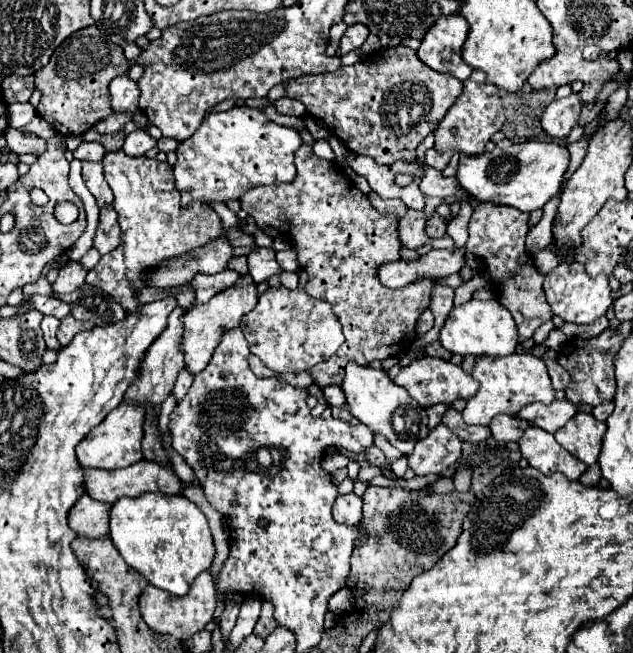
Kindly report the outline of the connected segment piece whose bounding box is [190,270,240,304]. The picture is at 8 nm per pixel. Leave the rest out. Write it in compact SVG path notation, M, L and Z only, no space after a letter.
M222 270L218 274L196 274L192 280L190 280L190 286L194 288L196 292L196 304L204 304L208 302L214 294L226 290L228 286L232 286L236 280L240 278L240 274L232 272L232 270Z

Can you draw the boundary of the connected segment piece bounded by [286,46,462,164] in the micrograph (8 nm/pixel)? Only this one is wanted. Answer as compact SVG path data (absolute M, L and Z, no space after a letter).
M394 46L382 48L370 56L366 62L356 62L352 66L340 66L336 72L326 74L304 74L286 82L288 98L300 100L306 112L318 118L326 128L342 140L342 144L354 152L374 158L378 164L394 164L396 160L412 160L416 146L438 126L448 108L456 102L462 92L462 82L450 74L438 74L430 70L412 48Z

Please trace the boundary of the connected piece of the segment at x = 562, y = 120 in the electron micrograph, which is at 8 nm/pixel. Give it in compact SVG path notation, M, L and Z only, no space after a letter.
M570 94L568 98L556 98L550 106L546 106L542 114L542 130L554 140L566 138L578 122L580 108L582 102L578 94Z

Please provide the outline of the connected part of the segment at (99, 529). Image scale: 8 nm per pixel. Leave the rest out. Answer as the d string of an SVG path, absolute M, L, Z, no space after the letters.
M84 494L70 510L70 526L84 538L108 538L110 536L110 506L94 502Z

